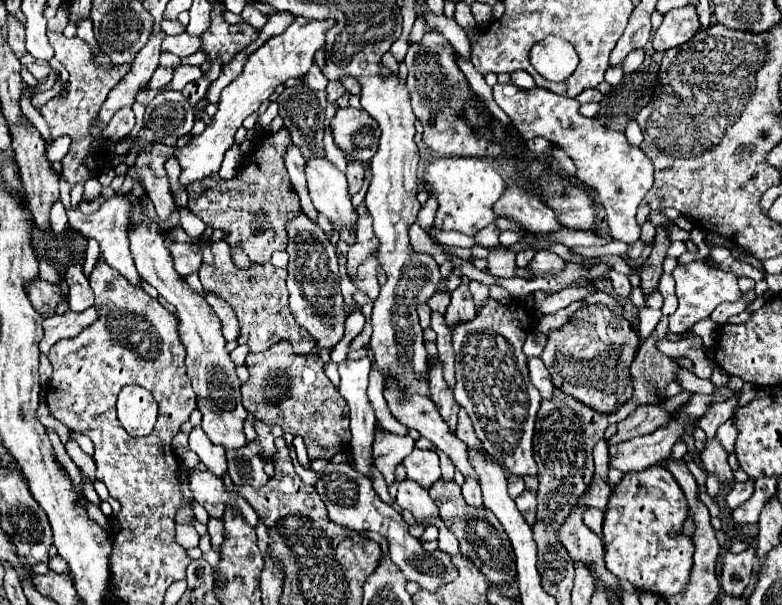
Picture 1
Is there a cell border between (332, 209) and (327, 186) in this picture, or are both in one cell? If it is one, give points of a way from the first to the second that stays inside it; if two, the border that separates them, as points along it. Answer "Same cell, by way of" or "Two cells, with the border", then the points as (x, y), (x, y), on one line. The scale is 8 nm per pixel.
Same cell, by way of (330, 198)

